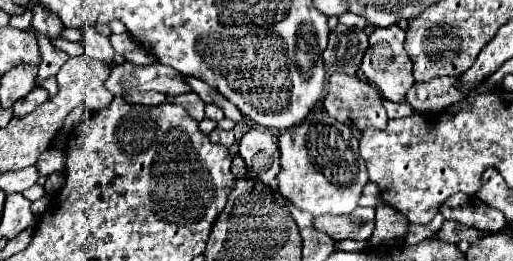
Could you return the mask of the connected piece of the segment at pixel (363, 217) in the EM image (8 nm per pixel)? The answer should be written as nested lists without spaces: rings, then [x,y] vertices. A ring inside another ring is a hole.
[[[357,206],[351,214],[323,214],[313,218],[313,228],[333,240],[369,240],[375,228],[375,208]]]

